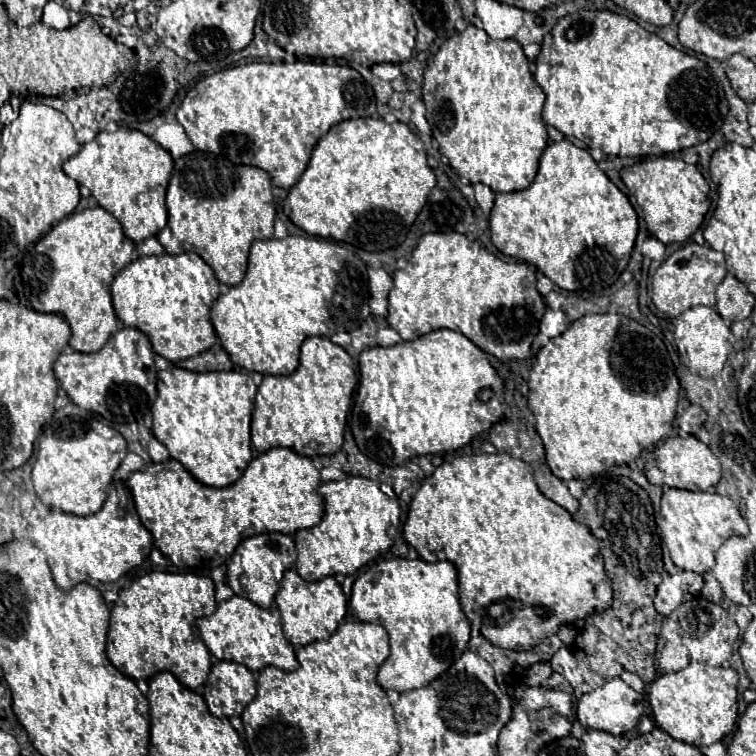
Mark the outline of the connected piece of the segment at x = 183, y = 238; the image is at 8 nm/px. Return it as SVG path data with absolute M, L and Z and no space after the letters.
M190 152L174 160L168 186L168 224L158 242L168 254L196 252L214 270L218 282L232 286L246 274L248 248L254 240L274 236L276 206L270 176L254 166L232 164L210 152Z

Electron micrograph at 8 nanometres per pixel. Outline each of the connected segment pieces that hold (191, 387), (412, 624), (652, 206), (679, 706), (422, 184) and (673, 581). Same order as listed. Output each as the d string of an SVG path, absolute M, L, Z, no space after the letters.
M168 368L157 374L157 398L152 406L152 434L158 438L200 484L224 488L234 484L246 470L252 458L250 426L254 396L258 392L252 376L242 370L228 372L190 372L184 368Z
M406 558L382 560L366 568L354 580L350 606L358 620L380 624L390 634L390 656L378 668L378 684L384 690L406 692L406 690L414 690L414 688L430 684L452 662L460 658L460 654L468 648L468 642L470 642L470 622L462 612L460 598L458 598L458 576L456 576L456 568L450 562L432 564L424 560Z
M656 156L636 162L620 172L626 188L634 192L636 204L644 212L644 222L652 236L662 244L686 242L702 224L704 214L708 212L708 184L696 166L686 164L680 158Z
M702 662L690 664L674 674L660 674L648 692L654 722L672 738L696 748L722 740L734 729L738 720L738 674L732 668L712 668Z
M350 118L330 128L312 152L312 158L302 172L300 180L288 192L286 204L290 206L290 222L310 236L330 238L342 244L352 244L364 250L382 250L384 246L398 246L406 240L420 206L426 204L434 188L434 172L426 166L426 150L422 138L406 124L388 124L382 118Z
M678 570L676 574L664 574L660 586L656 588L654 608L658 614L670 614L680 602L685 602L685 594L700 595L704 579L700 574Z

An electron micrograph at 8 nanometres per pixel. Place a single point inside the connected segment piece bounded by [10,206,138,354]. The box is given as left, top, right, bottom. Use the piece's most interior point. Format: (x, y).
(80, 256)

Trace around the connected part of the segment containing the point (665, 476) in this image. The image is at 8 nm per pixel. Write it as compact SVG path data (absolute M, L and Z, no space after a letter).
M678 434L674 438L664 440L648 454L646 478L654 486L668 486L668 488L680 488L680 490L692 490L692 492L708 490L708 488L714 488L720 480L720 462L702 440L690 434Z

